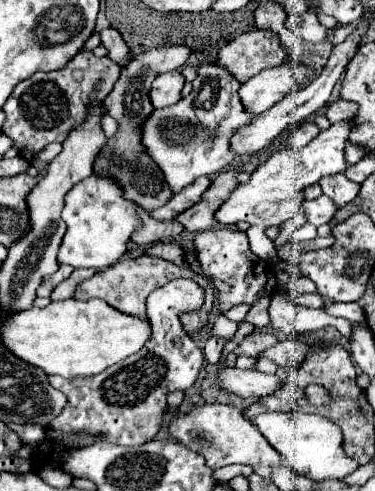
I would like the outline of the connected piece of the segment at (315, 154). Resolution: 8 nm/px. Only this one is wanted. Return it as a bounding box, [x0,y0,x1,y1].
[216,119,356,263]

